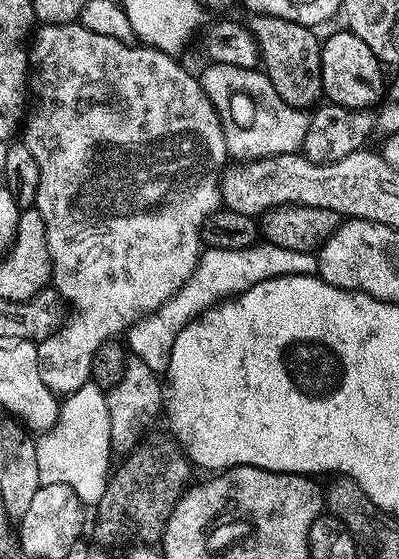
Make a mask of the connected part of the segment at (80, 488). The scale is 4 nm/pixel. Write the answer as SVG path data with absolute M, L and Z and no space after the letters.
M90 380L82 384L82 388L61 401L58 420L52 423L51 430L39 435L36 455L41 486L60 484L70 488L88 508L102 500L114 466L114 455L110 444L108 396L97 382Z

